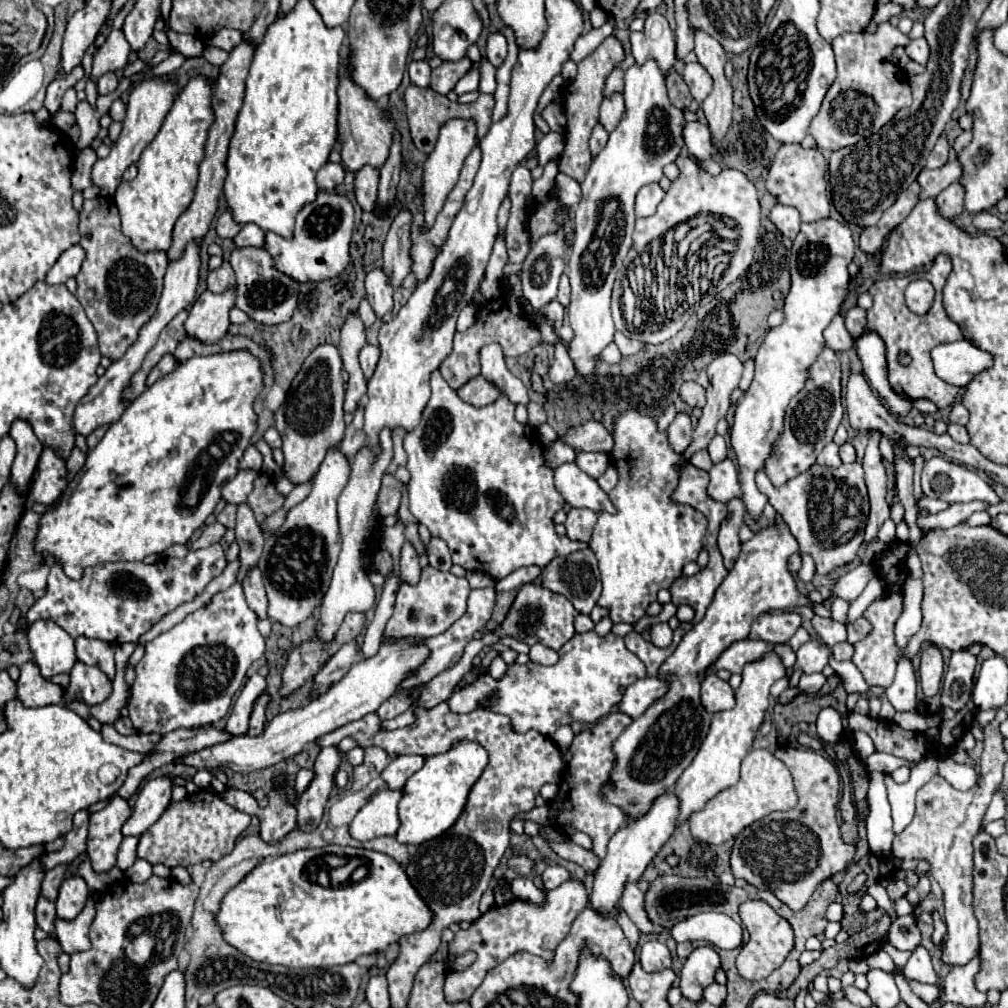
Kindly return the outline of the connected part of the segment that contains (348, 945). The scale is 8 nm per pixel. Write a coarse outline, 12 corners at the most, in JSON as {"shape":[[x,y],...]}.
{"shape":[[325,845],[223,897],[225,941],[327,967],[427,929],[393,857]]}

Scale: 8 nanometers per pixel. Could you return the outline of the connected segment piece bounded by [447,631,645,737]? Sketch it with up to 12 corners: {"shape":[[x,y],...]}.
{"shape":[[577,633],[559,661],[457,689],[453,713],[551,737],[595,723],[645,677],[623,637]]}

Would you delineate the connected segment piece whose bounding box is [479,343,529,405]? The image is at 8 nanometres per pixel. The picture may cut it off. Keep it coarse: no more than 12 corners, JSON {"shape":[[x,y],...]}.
{"shape":[[497,343],[479,351],[481,375],[515,405],[527,405],[525,385],[507,369]]}

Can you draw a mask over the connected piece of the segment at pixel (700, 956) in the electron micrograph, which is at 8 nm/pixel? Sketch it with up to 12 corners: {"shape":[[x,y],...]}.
{"shape":[[699,947],[683,965],[681,991],[693,1003],[721,969],[713,947]]}

